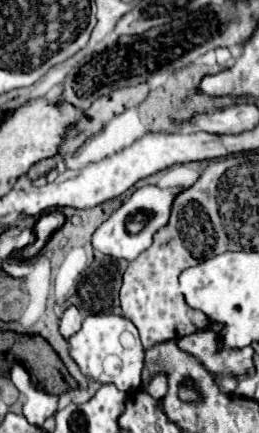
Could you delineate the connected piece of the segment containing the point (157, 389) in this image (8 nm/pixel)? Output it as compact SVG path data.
M167 373L153 375L145 385L141 385L141 389L145 389L145 393L149 393L153 399L161 401L161 397L167 393Z

